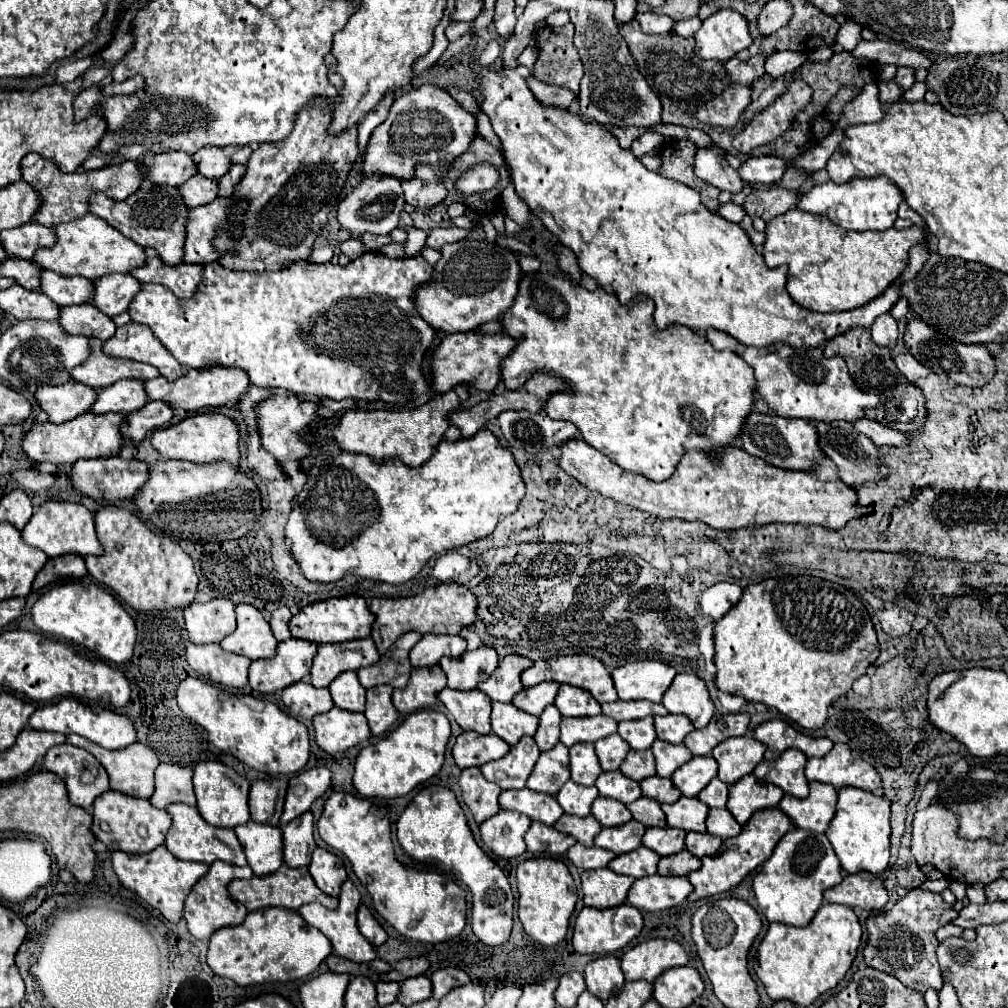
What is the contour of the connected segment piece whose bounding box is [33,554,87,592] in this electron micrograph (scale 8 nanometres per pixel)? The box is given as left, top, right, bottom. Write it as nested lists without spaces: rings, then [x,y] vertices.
[[[63,554],[57,558],[49,558],[47,564],[39,570],[35,582],[33,582],[33,590],[41,590],[43,586],[51,584],[55,578],[59,576],[71,576],[71,578],[83,578],[87,574],[83,556],[79,554]]]

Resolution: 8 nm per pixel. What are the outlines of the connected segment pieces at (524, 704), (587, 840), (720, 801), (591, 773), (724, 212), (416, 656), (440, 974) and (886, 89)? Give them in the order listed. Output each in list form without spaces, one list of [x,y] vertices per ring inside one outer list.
[[[541,682],[539,686],[523,688],[519,694],[515,694],[515,698],[511,702],[519,710],[523,710],[527,714],[541,716],[545,706],[553,704],[553,700],[557,696],[557,690],[559,690],[559,684],[555,684],[555,682]]]
[[[563,814],[563,816],[553,824],[553,828],[559,830],[559,832],[571,834],[571,836],[573,836],[577,842],[581,842],[583,846],[593,846],[593,838],[599,834],[601,824],[599,824],[593,816],[579,818],[579,816]]]
[[[715,778],[711,784],[707,784],[703,788],[703,792],[699,792],[697,798],[711,808],[725,808],[727,794],[729,794],[729,786],[725,782],[721,782],[719,778]]]
[[[587,742],[575,744],[569,748],[569,754],[571,754],[571,780],[583,786],[591,786],[603,772],[593,750],[593,744]]]
[[[731,202],[729,204],[721,204],[719,210],[717,210],[717,214],[723,216],[723,218],[727,218],[727,220],[733,220],[733,222],[741,222],[745,218],[743,208],[737,206],[737,204],[731,204]]]
[[[427,634],[423,636],[409,652],[413,666],[433,666],[443,656],[459,658],[465,652],[465,640],[461,636],[441,636]]]
[[[441,968],[431,974],[431,982],[433,982],[433,998],[441,1000],[449,990],[467,984],[469,974],[465,974],[459,968]]]
[[[881,80],[877,86],[879,86],[879,102],[881,102],[883,108],[891,106],[891,104],[897,102],[897,98],[901,96],[901,90],[899,90],[899,86],[895,84],[895,80],[889,80],[889,82]]]

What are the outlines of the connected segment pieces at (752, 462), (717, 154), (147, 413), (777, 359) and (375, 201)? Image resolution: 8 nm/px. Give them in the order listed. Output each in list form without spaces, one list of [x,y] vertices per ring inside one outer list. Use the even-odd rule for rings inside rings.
[[[573,438],[571,442],[565,442],[561,446],[559,466],[567,470],[569,476],[577,478],[585,488],[627,504],[635,510],[659,518],[681,518],[689,522],[699,520],[715,530],[739,530],[773,522],[841,530],[849,520],[873,512],[873,506],[859,506],[857,492],[841,480],[821,482],[815,478],[815,472],[783,470],[735,446],[723,450],[719,464],[713,464],[713,458],[709,454],[691,450],[683,456],[683,462],[679,462],[675,474],[659,484],[645,482],[643,476],[623,470],[599,450],[587,446],[587,442],[583,442],[581,438]]]
[[[699,148],[697,150],[695,176],[709,182],[711,186],[715,186],[719,190],[727,190],[731,194],[737,194],[743,188],[743,180],[739,178],[737,170],[733,170],[727,164],[721,148],[709,148],[709,150]]]
[[[151,400],[141,410],[125,416],[123,436],[127,444],[139,444],[147,430],[169,426],[173,418],[173,408],[163,400]]]
[[[709,330],[705,336],[717,350],[733,350],[755,370],[757,392],[765,398],[775,416],[803,418],[815,422],[857,422],[865,416],[865,408],[875,408],[879,404],[879,398],[875,394],[867,394],[855,386],[841,356],[827,358],[821,348],[795,350],[785,344],[775,344],[771,348],[743,346],[733,336],[717,330]]]
[[[371,174],[371,176],[363,178],[363,182],[357,188],[353,188],[339,202],[339,208],[337,208],[339,224],[357,238],[361,238],[365,232],[389,234],[393,228],[399,226],[399,214],[401,214],[403,204],[405,204],[401,184],[403,182],[399,178],[387,176],[387,174]]]

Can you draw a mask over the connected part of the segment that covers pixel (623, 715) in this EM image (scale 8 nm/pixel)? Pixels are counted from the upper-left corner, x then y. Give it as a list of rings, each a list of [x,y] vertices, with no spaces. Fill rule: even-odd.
[[[631,700],[631,702],[611,702],[603,704],[603,714],[621,722],[621,720],[639,720],[645,716],[665,716],[667,710],[661,704],[649,702],[649,700]]]

